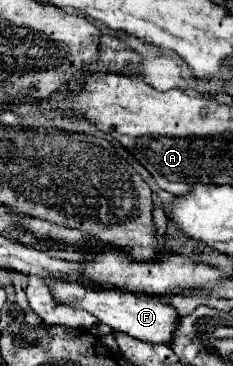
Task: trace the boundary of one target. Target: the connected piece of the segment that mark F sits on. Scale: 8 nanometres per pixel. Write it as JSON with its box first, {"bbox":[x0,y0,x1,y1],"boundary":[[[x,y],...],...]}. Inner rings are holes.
{"bbox":[45,278,181,344],"boundary":[[[45,278],[45,284],[51,288],[51,294],[59,304],[83,308],[83,310],[95,314],[99,318],[99,322],[111,326],[113,330],[125,332],[131,338],[137,338],[137,340],[143,340],[149,344],[171,344],[177,324],[181,320],[177,310],[169,302],[165,302],[161,296],[121,292],[121,290],[89,292],[89,288],[81,288],[79,284],[69,284],[65,280],[53,280],[53,278]]]}

